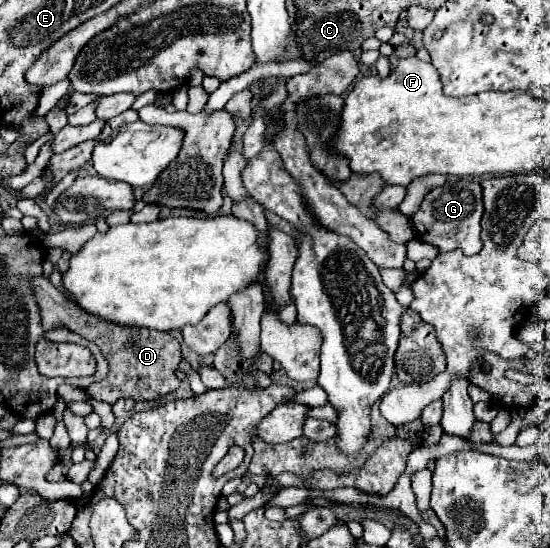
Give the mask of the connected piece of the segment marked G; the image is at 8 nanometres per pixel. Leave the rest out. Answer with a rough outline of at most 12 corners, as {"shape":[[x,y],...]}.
{"shape":[[457,178],[411,216],[439,252],[481,250],[481,186]]}

